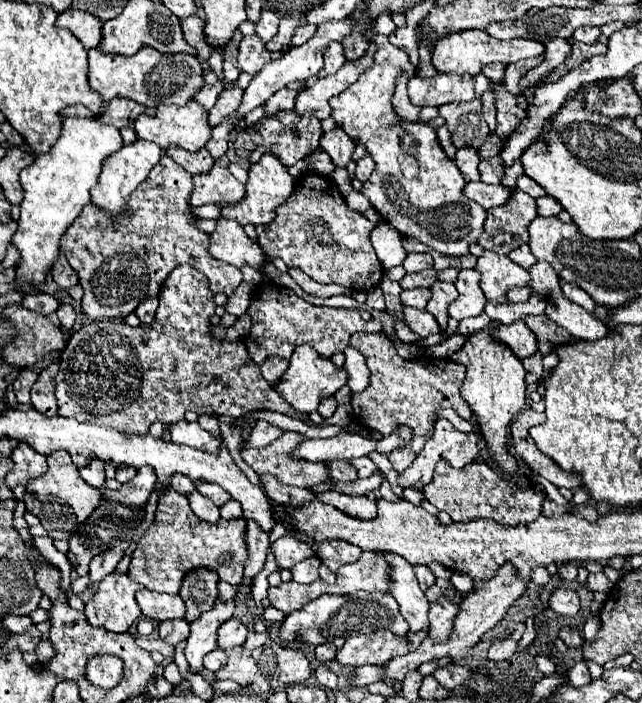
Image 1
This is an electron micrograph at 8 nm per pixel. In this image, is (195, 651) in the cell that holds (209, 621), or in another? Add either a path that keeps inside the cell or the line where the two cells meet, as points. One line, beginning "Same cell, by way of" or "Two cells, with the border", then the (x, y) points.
Same cell, by way of (197, 634)

